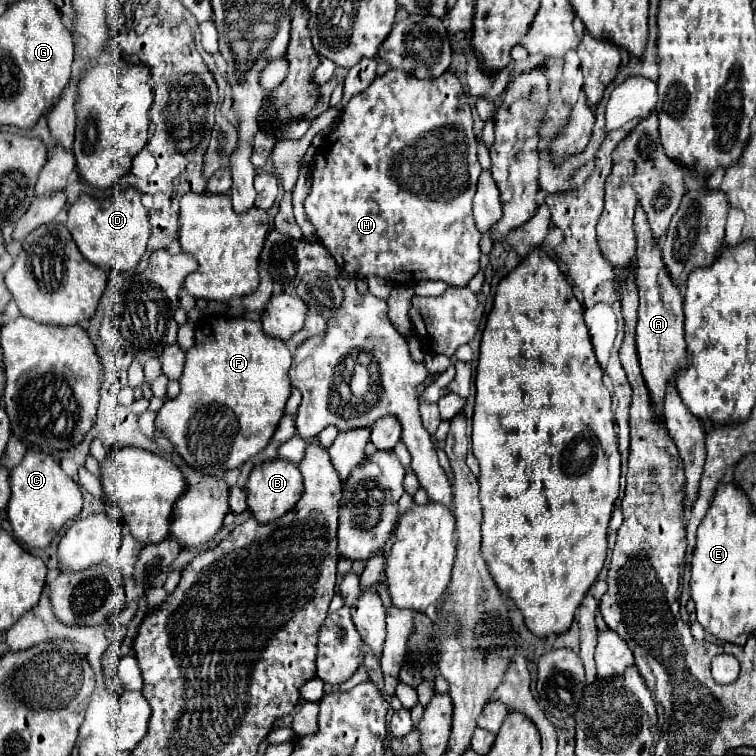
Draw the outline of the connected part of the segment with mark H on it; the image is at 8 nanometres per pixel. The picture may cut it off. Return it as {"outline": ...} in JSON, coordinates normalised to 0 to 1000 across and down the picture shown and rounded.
{"outline":[[[516,91],[505,102],[495,102],[487,118],[468,126],[458,142],[452,144],[452,152],[447,155],[442,171],[434,176],[429,189],[415,202],[415,216],[410,221],[410,255],[402,263],[402,279],[405,290],[415,298],[418,311],[423,321],[439,335],[447,353],[458,358],[466,366],[481,369],[489,364],[508,366],[521,374],[550,374],[558,369],[582,369],[593,374],[595,380],[614,380],[619,372],[632,361],[635,351],[635,306],[630,303],[627,287],[624,287],[624,263],[630,255],[632,234],[638,229],[632,208],[630,208],[630,181],[627,181],[627,160],[622,152],[622,142],[616,136],[614,118],[606,107],[606,102],[593,91],[579,104],[550,104],[545,97],[534,97],[534,91]]]}

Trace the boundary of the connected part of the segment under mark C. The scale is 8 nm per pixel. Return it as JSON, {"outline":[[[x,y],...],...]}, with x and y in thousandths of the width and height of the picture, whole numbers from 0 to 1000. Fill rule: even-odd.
{"outline":[[[37,597],[26,615],[13,620],[13,663],[8,671],[19,710],[38,726],[58,726],[77,702],[108,673],[106,644],[82,623],[66,602]]]}

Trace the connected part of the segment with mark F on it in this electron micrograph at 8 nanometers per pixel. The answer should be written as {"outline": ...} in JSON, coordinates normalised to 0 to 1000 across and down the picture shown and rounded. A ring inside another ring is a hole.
{"outline":[[[272,419],[259,433],[259,451],[246,464],[246,483],[238,499],[238,522],[214,536],[206,549],[206,562],[220,570],[228,589],[251,618],[294,631],[302,620],[317,618],[331,604],[344,599],[360,581],[384,525],[381,488],[386,483],[386,467],[370,448],[354,446],[347,438],[344,425],[325,419]]]}

